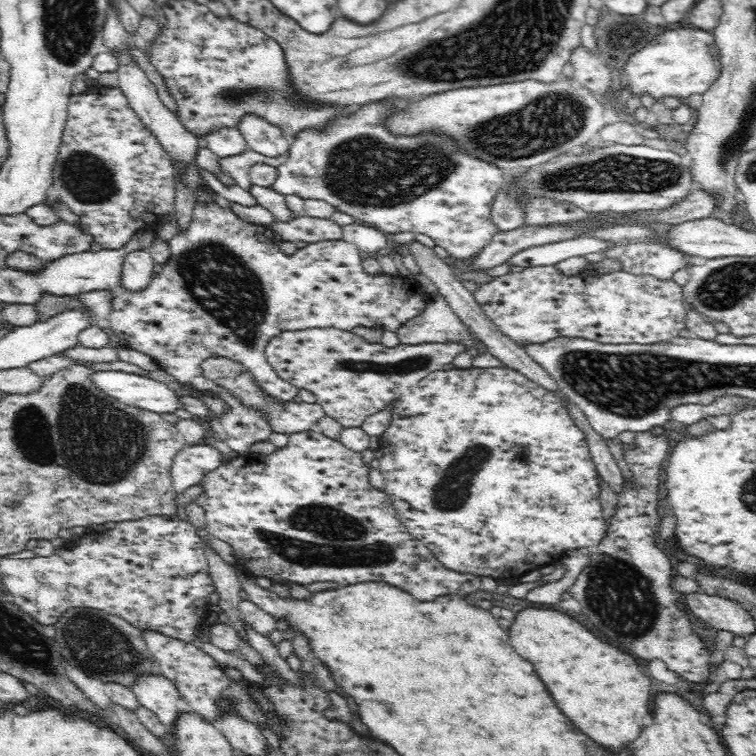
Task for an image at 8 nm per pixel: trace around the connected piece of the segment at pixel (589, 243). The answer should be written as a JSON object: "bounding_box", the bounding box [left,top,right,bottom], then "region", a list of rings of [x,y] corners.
{"bounding_box":[508,236,611,267],"region":[[[576,236],[574,239],[554,242],[542,246],[526,248],[514,258],[508,260],[509,264],[520,267],[556,266],[568,258],[586,256],[592,252],[604,252],[611,244],[605,240]]]}

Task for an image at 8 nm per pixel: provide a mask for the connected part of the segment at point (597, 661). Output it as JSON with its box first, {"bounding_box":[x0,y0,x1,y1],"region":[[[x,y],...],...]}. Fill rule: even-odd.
{"bounding_box":[510,608,652,746],"region":[[[530,608],[518,612],[510,634],[516,652],[534,664],[560,710],[584,734],[602,746],[622,746],[638,740],[636,736],[644,729],[642,718],[650,712],[652,684],[632,654],[594,638],[582,622],[556,610]]]}

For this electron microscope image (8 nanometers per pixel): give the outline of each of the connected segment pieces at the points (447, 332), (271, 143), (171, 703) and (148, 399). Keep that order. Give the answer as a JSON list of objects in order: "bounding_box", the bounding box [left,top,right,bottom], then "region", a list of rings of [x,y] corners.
[{"bounding_box":[396,295,487,352],"region":[[[431,295],[416,318],[408,320],[396,331],[401,343],[416,346],[428,342],[458,342],[487,352],[478,335],[456,315],[444,296]]]},{"bounding_box":[236,114,291,158],"region":[[[254,114],[244,115],[236,128],[245,138],[249,150],[270,158],[288,154],[291,143],[282,136],[278,126],[271,125]]]},{"bounding_box":[130,673,184,728],"region":[[[148,673],[138,675],[130,687],[139,705],[152,710],[164,725],[173,728],[184,708],[182,692],[173,680],[162,673]]]},{"bounding_box":[89,371,181,414],"region":[[[98,371],[89,378],[93,385],[126,406],[156,414],[181,408],[178,394],[162,382],[122,371]]]}]

